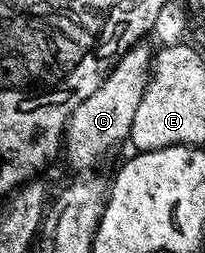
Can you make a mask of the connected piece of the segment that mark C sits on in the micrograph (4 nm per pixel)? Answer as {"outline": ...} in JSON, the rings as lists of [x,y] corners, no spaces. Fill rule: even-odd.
{"outline":[[[145,44],[132,46],[115,64],[115,68],[83,100],[69,113],[69,123],[63,131],[63,158],[77,169],[77,172],[89,172],[92,166],[97,166],[109,154],[112,146],[117,146],[128,139],[131,124],[135,120],[135,108],[139,108],[139,100],[143,100],[143,92],[149,83],[151,67],[155,54],[148,50]]]}

